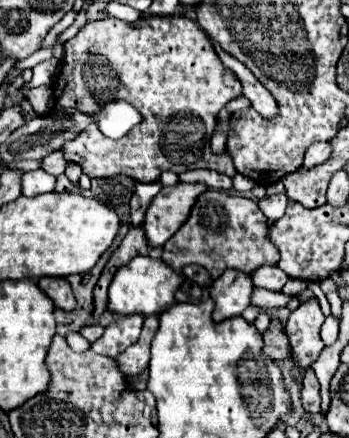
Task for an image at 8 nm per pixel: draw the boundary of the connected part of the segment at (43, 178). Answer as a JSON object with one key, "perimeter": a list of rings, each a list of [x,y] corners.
{"perimeter":[[[44,169],[28,171],[22,175],[22,195],[34,197],[40,193],[50,193],[56,187],[56,177],[46,173]]]}

